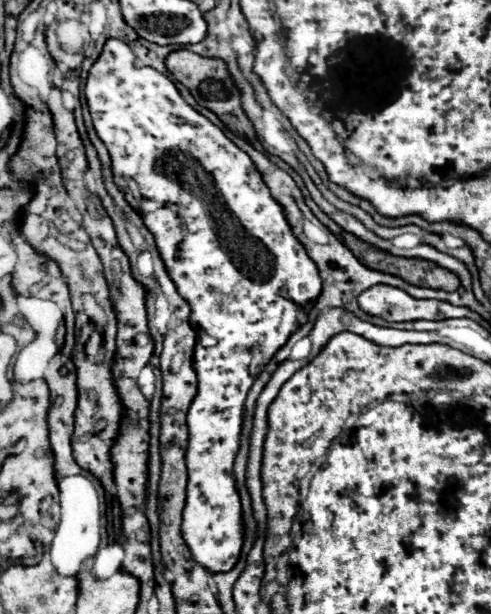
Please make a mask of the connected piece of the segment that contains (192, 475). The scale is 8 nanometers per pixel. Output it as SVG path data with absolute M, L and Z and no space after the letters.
M108 39L104 43L86 79L86 101L94 129L110 153L116 187L154 235L168 277L190 305L190 325L196 333L192 367L196 369L198 391L186 413L188 487L182 537L202 567L210 573L224 573L236 565L244 533L232 461L240 445L246 393L272 355L306 323L308 311L322 291L322 281L316 263L294 237L282 207L270 197L252 159L220 127L194 111L166 75L152 67L138 67L124 41Z

